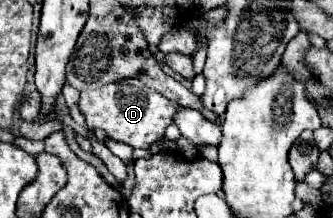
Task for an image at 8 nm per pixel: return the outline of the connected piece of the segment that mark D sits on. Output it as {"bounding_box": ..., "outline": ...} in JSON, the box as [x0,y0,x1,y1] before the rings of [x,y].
{"bounding_box":[79,78,179,148],"outline":[[[125,78],[105,84],[99,90],[83,90],[79,98],[79,110],[91,130],[101,128],[115,142],[143,148],[157,144],[165,136],[165,128],[173,124],[179,106],[177,102],[167,100],[163,94],[157,94],[153,88],[145,86],[141,80]]]}

